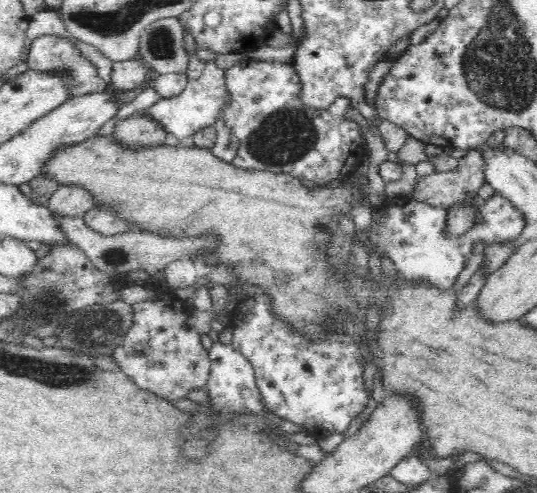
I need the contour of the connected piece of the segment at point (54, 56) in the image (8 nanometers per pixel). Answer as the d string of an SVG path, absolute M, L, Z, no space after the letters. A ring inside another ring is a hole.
M43 36L35 40L30 48L26 50L29 68L38 71L65 69L73 75L73 86L71 86L71 96L85 94L86 92L100 91L109 88L98 75L97 69L81 55L74 44L69 41L59 39L59 37Z

